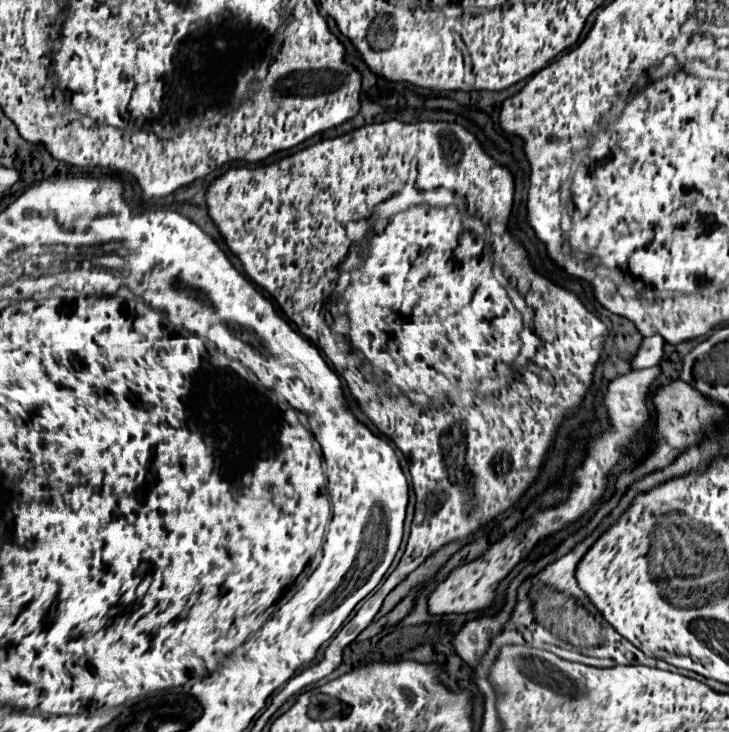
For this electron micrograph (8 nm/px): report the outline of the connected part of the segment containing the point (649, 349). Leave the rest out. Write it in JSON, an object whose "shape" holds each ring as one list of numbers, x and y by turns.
{"shape":[[655,334,655,336,649,336,643,340,637,356,633,358,633,368,651,368,655,364,661,362,661,356,663,356,663,336]]}

